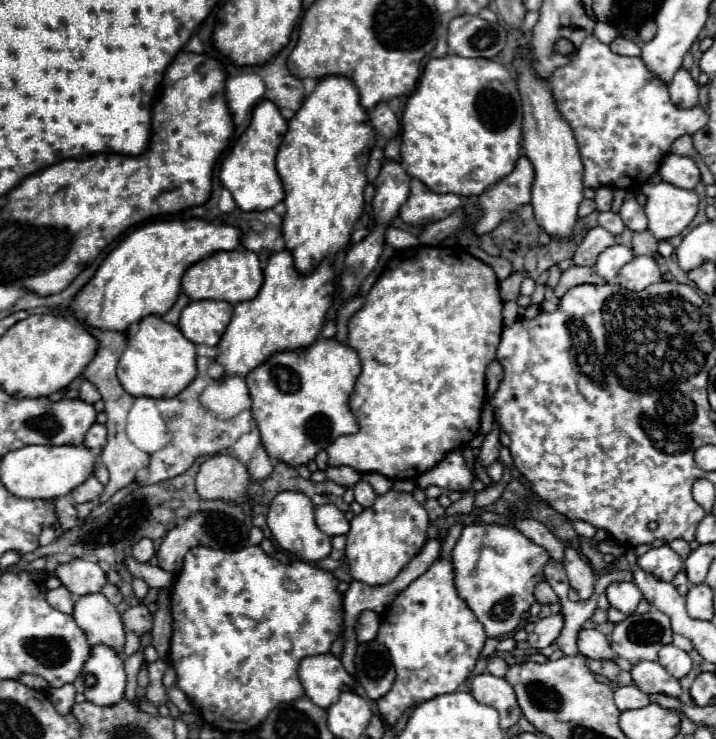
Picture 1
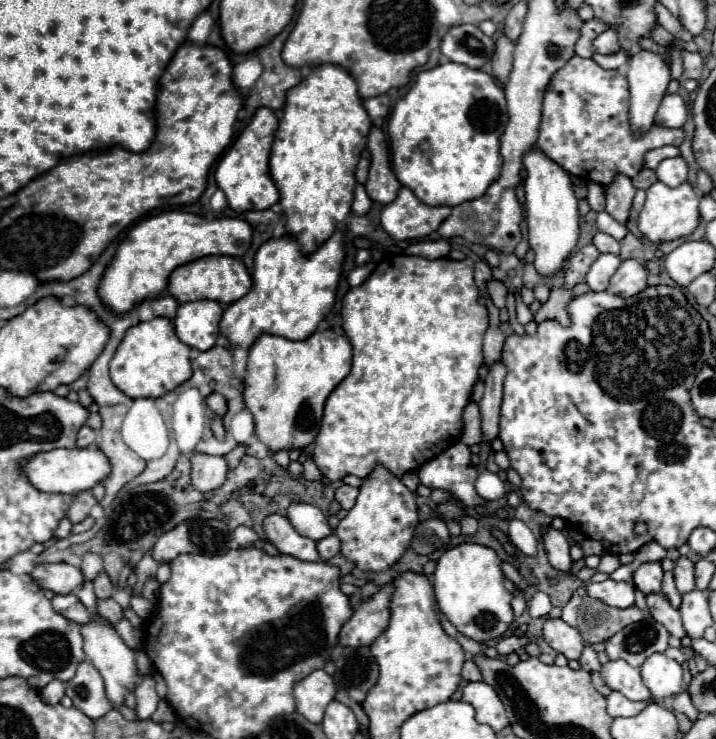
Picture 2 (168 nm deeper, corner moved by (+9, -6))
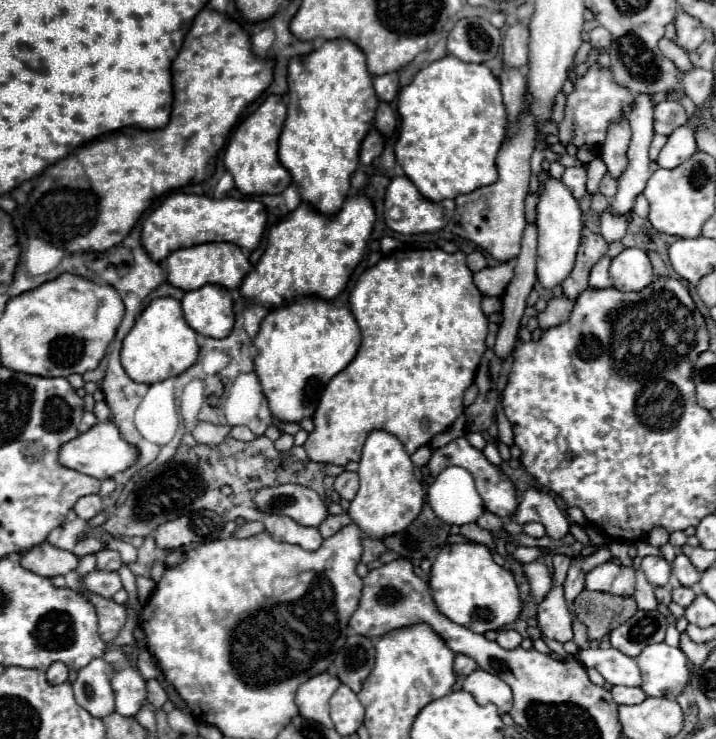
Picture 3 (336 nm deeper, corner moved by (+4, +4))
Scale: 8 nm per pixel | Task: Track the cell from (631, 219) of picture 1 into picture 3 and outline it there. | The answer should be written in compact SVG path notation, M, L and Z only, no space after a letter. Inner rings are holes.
M627 120L619 122L617 126L609 128L609 134L605 138L605 146L601 148L601 160L607 166L607 172L613 178L619 178L627 168L627 148L629 148L631 130L627 126Z

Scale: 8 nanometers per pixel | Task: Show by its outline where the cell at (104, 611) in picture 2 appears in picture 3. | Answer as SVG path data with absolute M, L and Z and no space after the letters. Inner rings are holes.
M95 570L95 572L87 574L87 576L83 578L83 582L85 582L85 588L87 588L89 592L95 592L95 594L99 594L99 596L103 596L103 598L113 598L113 594L123 588L121 578L119 578L117 572L105 574L105 572L101 572L101 570Z

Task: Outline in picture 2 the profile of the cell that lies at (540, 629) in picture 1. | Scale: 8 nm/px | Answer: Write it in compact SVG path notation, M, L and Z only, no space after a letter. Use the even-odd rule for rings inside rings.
M510 636L510 638L502 638L502 640L496 644L496 650L498 650L500 656L508 656L508 654L512 654L512 652L518 652L518 650L524 648L526 644L528 644L528 638L526 638L526 636L522 636L522 638Z

